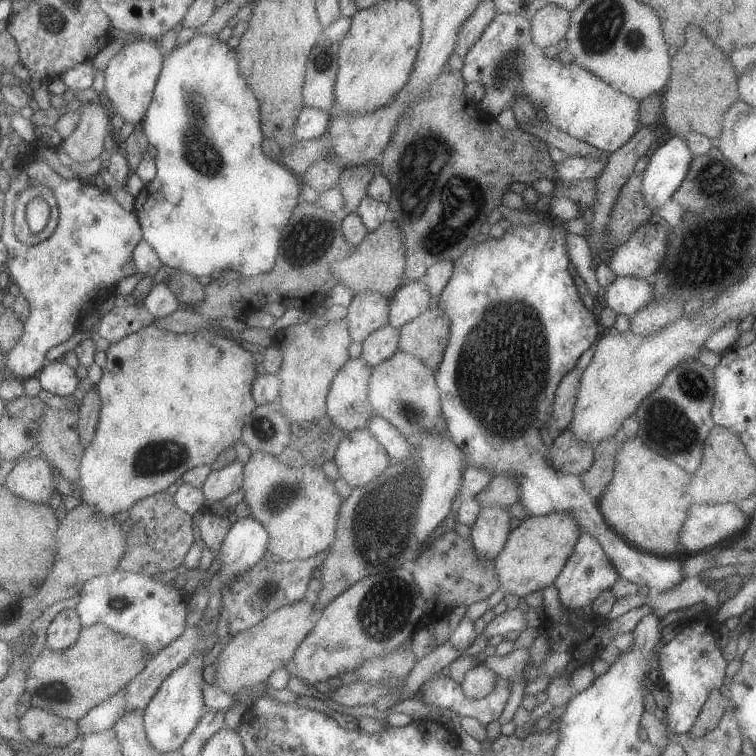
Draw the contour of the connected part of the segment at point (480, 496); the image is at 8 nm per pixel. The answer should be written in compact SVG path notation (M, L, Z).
M500 474L500 476L495 476L492 482L482 492L478 492L475 497L481 508L494 506L494 504L508 508L516 502L520 502L518 492L520 492L518 482L510 474L504 474L504 476Z

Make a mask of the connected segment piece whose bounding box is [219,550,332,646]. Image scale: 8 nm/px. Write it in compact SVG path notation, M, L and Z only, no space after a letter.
M332 550L322 552L308 560L298 561L274 562L264 559L231 589L226 589L224 592L225 605L219 624L221 643L224 646L230 644L230 641L234 640L238 634L258 626L273 612L309 597L311 595L310 580L314 579L314 570L323 568L326 560L330 558L330 554L332 554Z

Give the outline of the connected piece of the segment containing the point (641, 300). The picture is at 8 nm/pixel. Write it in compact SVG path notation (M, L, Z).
M622 276L606 287L604 302L617 314L632 318L640 308L648 305L654 296L654 288L647 279Z

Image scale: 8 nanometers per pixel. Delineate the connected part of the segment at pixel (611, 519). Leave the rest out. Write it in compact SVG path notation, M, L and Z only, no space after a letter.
M638 437L627 438L616 456L614 478L600 496L599 508L606 522L632 546L666 558L679 555L683 550L678 540L680 528L684 526L692 504L684 488L690 484L692 475L646 448Z

